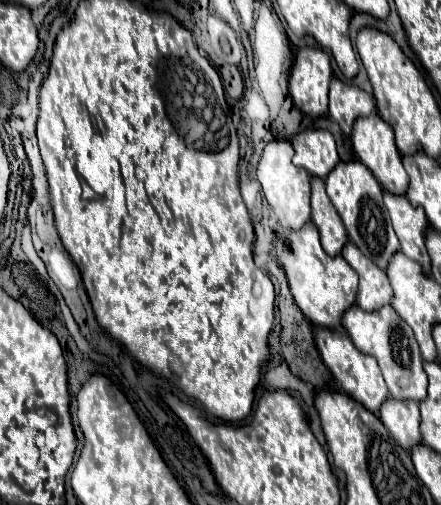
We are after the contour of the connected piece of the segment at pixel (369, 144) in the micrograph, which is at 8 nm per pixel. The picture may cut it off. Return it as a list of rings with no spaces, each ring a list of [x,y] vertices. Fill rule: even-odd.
[[[377,114],[359,118],[353,124],[351,142],[353,142],[353,150],[357,158],[373,172],[373,176],[383,186],[383,190],[393,192],[393,194],[405,194],[405,188],[409,186],[409,176],[401,164],[401,154],[397,152],[397,146],[393,140],[393,128],[389,124],[385,124]]]

